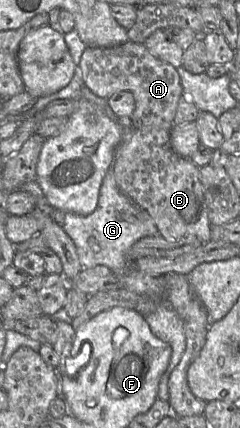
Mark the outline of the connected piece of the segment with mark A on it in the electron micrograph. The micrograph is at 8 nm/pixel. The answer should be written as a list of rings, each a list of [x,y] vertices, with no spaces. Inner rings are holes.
[[[127,41],[115,47],[86,47],[78,67],[82,73],[84,85],[96,96],[108,99],[120,91],[130,91],[133,94],[135,109],[130,117],[133,129],[155,126],[171,130],[174,126],[177,106],[183,96],[180,76],[174,66],[154,57],[144,46],[144,43]]]

